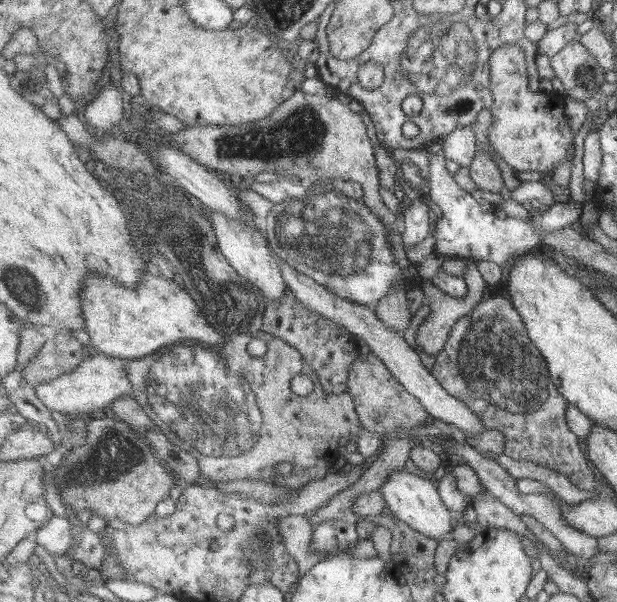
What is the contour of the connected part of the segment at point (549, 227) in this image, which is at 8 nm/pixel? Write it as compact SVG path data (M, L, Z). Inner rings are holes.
M434 142L430 148L429 177L427 192L434 197L442 209L441 218L435 223L436 242L433 251L442 260L450 257L462 257L473 261L490 261L496 264L506 264L511 259L529 254L530 248L540 246L541 239L545 234L561 230L564 220L568 224L575 222L581 215L581 204L567 198L563 206L558 203L548 208L543 208L539 217L531 220L520 220L518 218L498 218L494 212L488 212L478 204L474 194L464 190L454 176L449 172L449 162L444 155L442 143Z

